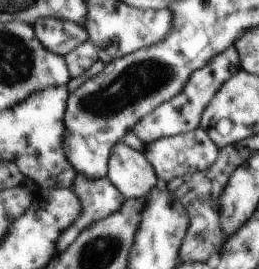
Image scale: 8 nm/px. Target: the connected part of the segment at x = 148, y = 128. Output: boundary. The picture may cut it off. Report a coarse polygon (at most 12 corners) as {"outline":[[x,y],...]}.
{"outline":[[229,47],[184,92],[131,131],[144,144],[200,128],[215,93],[241,70]]}

